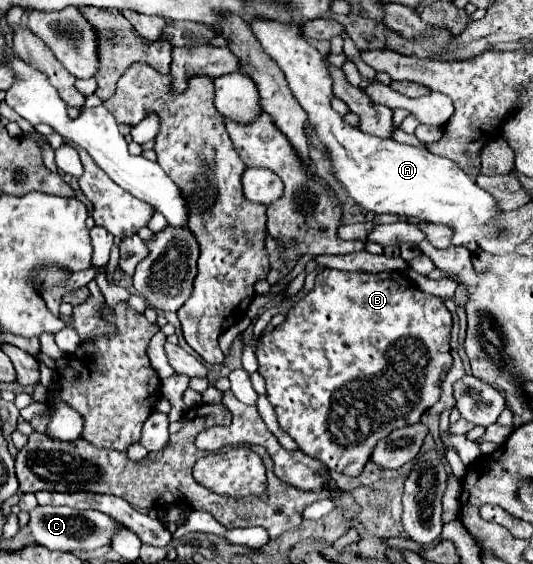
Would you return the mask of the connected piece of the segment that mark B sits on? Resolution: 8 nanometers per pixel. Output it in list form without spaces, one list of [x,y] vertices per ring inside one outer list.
[[[322,270],[316,276],[314,288],[296,304],[290,308],[286,320],[276,326],[272,332],[264,332],[258,338],[256,344],[256,360],[258,360],[258,372],[262,374],[262,378],[266,380],[266,398],[270,400],[270,404],[276,410],[278,416],[278,424],[280,428],[290,434],[300,450],[316,460],[320,460],[330,472],[342,472],[348,476],[358,476],[376,442],[386,438],[392,430],[402,428],[406,424],[416,424],[420,422],[422,414],[440,400],[440,384],[446,376],[446,372],[452,366],[452,356],[450,356],[450,328],[452,328],[452,314],[448,312],[448,308],[444,306],[444,302],[432,294],[424,294],[420,292],[404,272],[380,272],[380,274],[368,274],[368,272],[342,272],[342,270]]]

